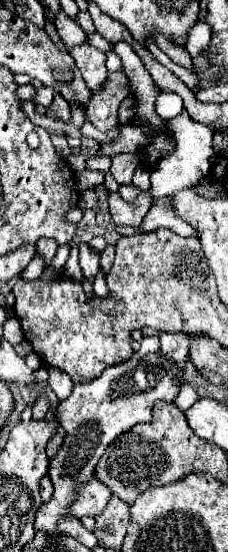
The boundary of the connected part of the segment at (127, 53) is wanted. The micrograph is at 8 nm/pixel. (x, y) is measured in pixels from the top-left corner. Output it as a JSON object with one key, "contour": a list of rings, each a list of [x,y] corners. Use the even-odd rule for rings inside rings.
{"contour":[[[125,41],[115,43],[115,53],[121,57],[123,71],[127,73],[129,83],[131,83],[135,95],[139,97],[139,105],[137,105],[137,113],[135,113],[133,121],[141,119],[141,121],[149,121],[149,125],[165,125],[167,121],[161,119],[155,113],[155,107],[153,107],[153,103],[155,103],[157,95],[159,95],[159,89],[153,83],[149,71],[143,67],[141,59],[137,57],[137,53]]]}

